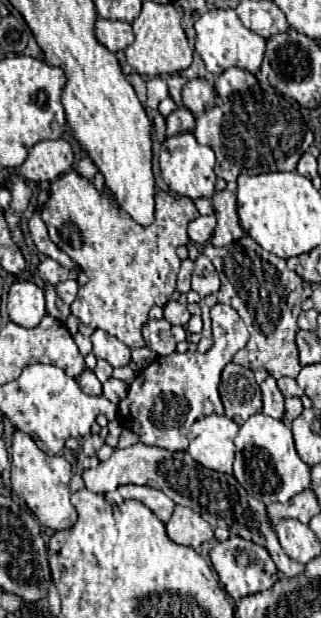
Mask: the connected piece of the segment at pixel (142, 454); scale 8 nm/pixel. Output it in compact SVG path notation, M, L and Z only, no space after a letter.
M139 441L127 449L117 449L107 461L101 461L97 467L83 469L81 477L85 487L99 495L115 491L119 485L127 485L127 483L155 487L163 491L167 497L171 497L177 505L191 507L193 511L203 515L203 519L211 523L211 527L227 527L233 535L239 535L243 539L251 537L253 543L263 545L283 575L297 577L305 571L305 565L295 563L283 553L273 527L267 523L265 505L259 503L257 499L251 499L251 495L247 495L247 491L243 491L243 487L235 483L233 475L223 475L201 467L191 459L189 453L183 451L171 453L167 449L149 447Z

